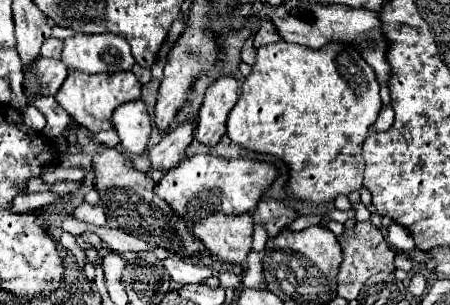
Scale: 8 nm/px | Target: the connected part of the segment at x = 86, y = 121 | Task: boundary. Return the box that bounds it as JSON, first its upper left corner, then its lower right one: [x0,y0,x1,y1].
[54,69,140,133]

